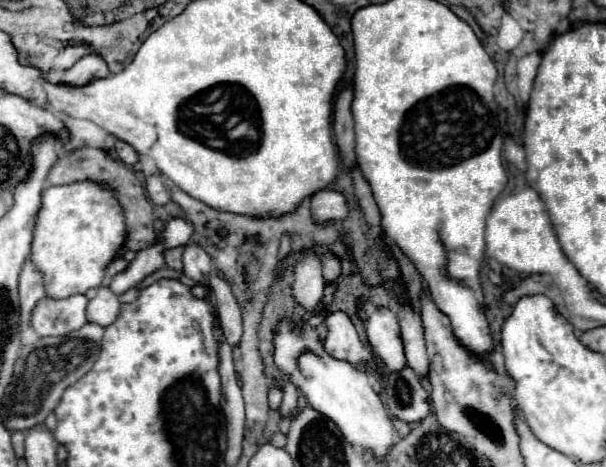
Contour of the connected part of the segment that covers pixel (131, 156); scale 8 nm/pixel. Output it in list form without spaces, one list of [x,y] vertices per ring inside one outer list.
[[[117,140],[117,142],[115,142],[115,150],[117,150],[119,160],[125,162],[125,164],[129,164],[129,166],[133,166],[133,164],[139,160],[139,154],[133,150],[133,146],[129,146],[129,144],[123,142],[123,140]]]

